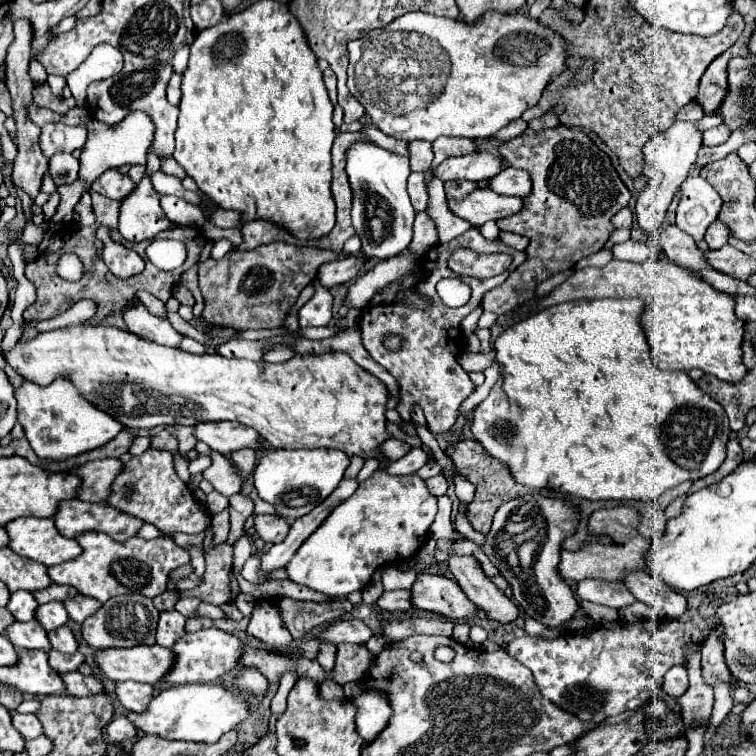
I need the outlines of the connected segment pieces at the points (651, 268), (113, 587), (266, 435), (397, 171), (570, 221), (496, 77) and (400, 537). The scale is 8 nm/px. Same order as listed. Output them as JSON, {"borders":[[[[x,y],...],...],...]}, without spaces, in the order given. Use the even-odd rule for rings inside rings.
{"borders":[[[[648,258],[646,262],[620,262],[610,260],[602,268],[584,268],[574,272],[562,286],[554,288],[544,300],[536,304],[536,308],[548,308],[554,304],[562,304],[568,300],[580,300],[580,298],[612,298],[612,296],[624,296],[624,298],[640,298],[646,304],[646,312],[642,316],[642,326],[648,338],[648,344],[654,354],[654,364],[662,370],[694,370],[700,368],[704,374],[714,374],[720,380],[726,382],[740,382],[744,374],[748,372],[742,364],[742,334],[744,334],[744,322],[734,312],[734,298],[722,292],[716,292],[712,286],[702,282],[698,276],[688,272],[686,268],[680,268],[668,260],[662,258]]],[[[84,532],[76,540],[84,548],[82,556],[48,568],[48,576],[52,578],[52,582],[74,586],[80,594],[96,598],[100,602],[106,602],[118,594],[132,594],[132,592],[156,598],[162,592],[166,592],[170,570],[190,562],[188,550],[176,546],[172,538],[164,536],[154,540],[134,536],[128,542],[114,542],[110,536],[102,532]]],[[[68,326],[38,334],[28,344],[18,342],[14,350],[2,350],[6,362],[26,380],[48,386],[58,376],[70,376],[74,386],[92,404],[120,420],[126,428],[154,428],[166,424],[196,426],[200,422],[234,420],[254,428],[274,448],[338,448],[348,456],[380,458],[378,444],[388,436],[386,432],[386,386],[360,368],[344,352],[326,352],[322,356],[294,356],[284,364],[252,362],[240,358],[224,358],[220,354],[190,354],[178,348],[148,342],[132,332],[114,326]],[[110,384],[132,384],[134,396],[130,400],[108,400],[104,388]]],[[[366,142],[352,144],[346,158],[346,172],[354,192],[352,226],[362,240],[362,252],[370,258],[390,258],[400,254],[412,242],[416,214],[406,192],[406,180],[410,176],[408,158]]],[[[556,126],[550,130],[532,130],[526,128],[520,136],[500,144],[500,156],[514,168],[522,168],[530,174],[532,178],[532,194],[528,198],[524,198],[524,208],[518,216],[510,216],[510,218],[502,218],[498,224],[500,230],[506,232],[514,232],[514,234],[522,234],[528,236],[530,244],[526,248],[528,260],[516,268],[508,280],[504,284],[500,284],[498,288],[490,290],[488,294],[484,294],[480,306],[482,310],[494,312],[494,314],[508,314],[512,310],[516,310],[518,306],[530,302],[534,298],[534,288],[554,276],[556,272],[568,270],[572,268],[570,264],[576,264],[578,260],[586,258],[588,254],[594,254],[598,250],[602,250],[602,246],[606,244],[610,232],[614,230],[610,224],[610,218],[628,206],[630,202],[630,192],[624,186],[624,182],[620,180],[620,176],[616,174],[616,170],[610,164],[610,158],[588,138],[588,134],[580,128],[566,128],[566,126]]],[[[408,12],[394,18],[388,24],[388,30],[404,30],[404,34],[424,34],[424,38],[440,42],[440,50],[444,50],[444,54],[448,54],[450,58],[444,90],[438,90],[432,98],[422,98],[422,104],[416,106],[416,110],[408,110],[408,114],[388,114],[388,110],[376,110],[376,106],[364,106],[370,120],[384,134],[406,142],[414,138],[434,142],[438,136],[464,136],[470,140],[490,138],[500,128],[520,118],[528,108],[536,106],[550,80],[566,70],[568,42],[556,30],[528,14],[488,12],[480,16],[476,22],[468,24],[462,20],[440,18],[426,12]]],[[[380,467],[364,482],[358,484],[358,490],[322,522],[322,526],[300,546],[300,550],[288,562],[288,578],[296,584],[304,584],[316,592],[328,596],[346,596],[356,590],[362,590],[370,584],[376,568],[402,562],[412,558],[424,544],[430,524],[436,516],[436,496],[429,492],[424,480],[416,474],[412,476],[392,476]]]]}

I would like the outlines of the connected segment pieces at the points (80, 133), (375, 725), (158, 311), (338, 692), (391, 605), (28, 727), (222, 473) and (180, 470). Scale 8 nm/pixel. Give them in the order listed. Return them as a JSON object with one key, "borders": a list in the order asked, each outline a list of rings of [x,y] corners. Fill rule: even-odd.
{"borders":[[[[62,122],[44,124],[40,136],[40,148],[46,158],[52,158],[54,152],[72,152],[82,148],[86,142],[86,128],[84,126],[66,126]]],[[[364,692],[362,696],[352,698],[352,702],[358,708],[356,728],[366,742],[372,742],[372,738],[376,738],[380,730],[384,730],[388,718],[392,718],[392,708],[388,706],[384,694],[374,694],[374,692]]],[[[138,292],[136,294],[136,300],[140,300],[154,316],[160,316],[160,318],[168,318],[168,312],[166,312],[166,306],[162,300],[158,300],[156,296],[148,294],[148,292]]],[[[332,678],[322,680],[322,684],[320,684],[320,694],[322,694],[322,698],[328,698],[328,700],[332,700],[332,698],[344,698],[342,686],[340,686],[338,682],[334,682]]],[[[410,590],[384,592],[376,604],[388,612],[408,612],[412,608],[412,592]]],[[[12,714],[12,724],[24,736],[24,740],[34,740],[44,734],[40,720],[34,714]]],[[[211,452],[211,465],[203,472],[203,478],[210,480],[214,489],[224,496],[232,496],[242,488],[242,476],[236,472],[234,464],[219,452]],[[218,482],[218,484],[214,484]]],[[[180,453],[174,454],[174,468],[176,468],[176,474],[178,474],[179,478],[186,483],[190,482],[191,477],[189,464],[190,461],[186,456]]]]}

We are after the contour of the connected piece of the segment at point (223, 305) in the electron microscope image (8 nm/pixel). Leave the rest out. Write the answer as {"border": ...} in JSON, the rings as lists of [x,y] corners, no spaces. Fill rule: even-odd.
{"border":[[[270,242],[250,252],[228,252],[220,260],[208,258],[200,268],[200,292],[204,298],[204,320],[236,330],[284,328],[288,310],[300,292],[316,278],[320,264],[346,258],[346,252],[322,250],[314,246],[294,246],[286,242]]]}

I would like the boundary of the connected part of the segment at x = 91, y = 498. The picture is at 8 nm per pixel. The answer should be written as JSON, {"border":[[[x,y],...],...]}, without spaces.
{"border":[[[104,458],[88,462],[86,466],[80,466],[72,470],[82,478],[80,488],[80,500],[84,502],[106,502],[108,494],[112,494],[112,482],[116,476],[124,470],[122,460],[118,458]]]}

